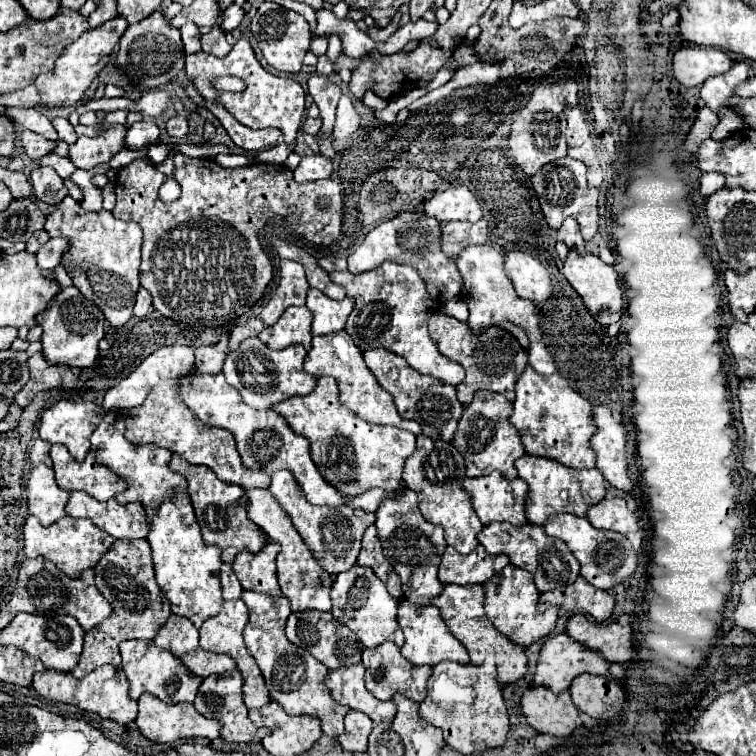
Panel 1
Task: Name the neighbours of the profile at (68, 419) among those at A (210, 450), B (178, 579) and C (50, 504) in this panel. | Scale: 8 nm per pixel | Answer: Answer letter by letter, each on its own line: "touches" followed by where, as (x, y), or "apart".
A: apart
B: touches (94, 430)
C: apart

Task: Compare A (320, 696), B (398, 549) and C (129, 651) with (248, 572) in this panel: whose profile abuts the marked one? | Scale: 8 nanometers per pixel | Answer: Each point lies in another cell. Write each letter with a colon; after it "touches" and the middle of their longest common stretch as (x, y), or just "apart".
A: touches (262, 592)
B: apart
C: apart

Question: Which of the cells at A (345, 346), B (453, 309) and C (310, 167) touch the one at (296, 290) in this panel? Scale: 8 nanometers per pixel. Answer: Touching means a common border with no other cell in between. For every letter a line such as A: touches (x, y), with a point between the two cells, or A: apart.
A: apart
B: apart
C: apart

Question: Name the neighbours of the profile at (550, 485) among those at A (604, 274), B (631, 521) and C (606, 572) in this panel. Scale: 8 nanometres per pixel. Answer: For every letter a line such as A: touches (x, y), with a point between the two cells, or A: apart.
A: apart
B: touches (594, 504)
C: touches (563, 512)

